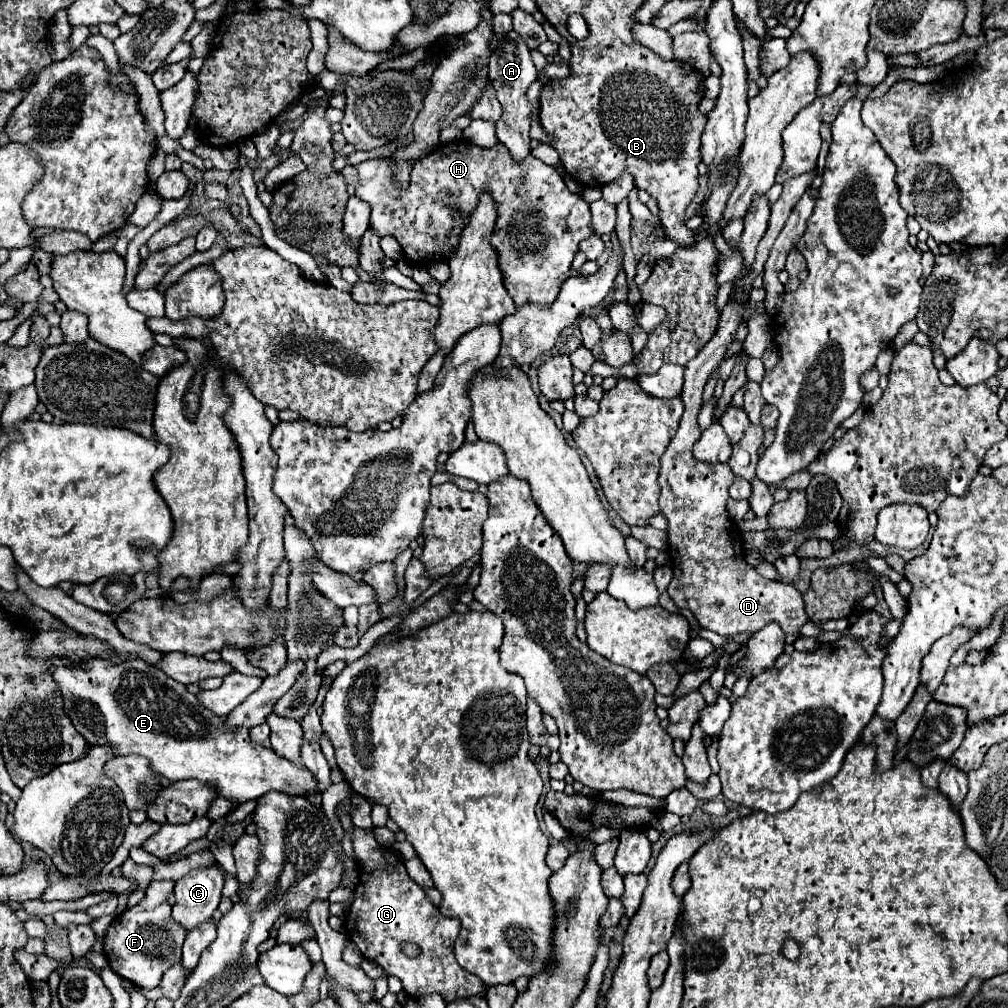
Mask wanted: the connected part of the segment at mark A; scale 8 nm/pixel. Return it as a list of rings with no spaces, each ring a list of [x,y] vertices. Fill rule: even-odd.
[[[509,31],[505,35],[495,35],[491,41],[491,61],[489,61],[489,79],[491,85],[497,91],[497,99],[503,105],[503,119],[497,123],[497,139],[511,151],[513,161],[523,161],[531,149],[529,149],[529,115],[537,113],[537,107],[529,105],[525,99],[527,87],[537,79],[539,71],[535,69],[529,49],[519,39],[515,31]]]

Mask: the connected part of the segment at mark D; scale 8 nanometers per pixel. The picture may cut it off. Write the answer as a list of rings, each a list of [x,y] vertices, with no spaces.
[[[727,303],[721,313],[713,339],[699,351],[685,367],[685,383],[681,399],[685,413],[679,429],[671,439],[667,451],[661,455],[659,473],[659,509],[669,521],[669,565],[673,579],[669,583],[669,595],[677,607],[689,609],[703,629],[715,631],[721,637],[755,635],[769,623],[779,623],[785,635],[799,637],[801,627],[809,621],[803,605],[803,595],[793,587],[779,581],[761,577],[753,565],[745,563],[741,551],[741,533],[727,515],[725,503],[729,499],[727,489],[733,483],[733,471],[727,463],[703,463],[691,453],[695,439],[701,435],[697,427],[697,413],[701,409],[701,393],[711,377],[713,369],[723,361],[727,347],[733,343],[739,325],[739,307]]]

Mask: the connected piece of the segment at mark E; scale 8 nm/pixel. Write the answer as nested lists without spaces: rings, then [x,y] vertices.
[[[19,567],[17,583],[37,607],[49,611],[67,627],[83,635],[97,637],[119,655],[135,657],[121,665],[113,665],[105,659],[91,659],[89,669],[51,669],[53,679],[59,681],[59,689],[63,691],[65,711],[89,745],[107,745],[113,755],[141,755],[157,775],[163,775],[169,781],[197,779],[203,785],[211,785],[219,797],[237,805],[259,799],[269,791],[283,791],[287,795],[323,793],[317,777],[303,763],[293,763],[277,755],[273,749],[251,743],[247,727],[227,729],[223,725],[225,717],[207,711],[197,695],[191,695],[183,683],[167,677],[161,669],[151,667],[157,665],[165,653],[125,639],[111,615],[103,615],[75,603],[59,587],[39,587]]]

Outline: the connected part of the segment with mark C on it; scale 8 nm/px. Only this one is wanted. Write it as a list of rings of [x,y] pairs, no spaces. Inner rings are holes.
[[[213,863],[209,867],[197,867],[175,881],[173,893],[177,901],[173,905],[173,919],[187,931],[211,919],[221,899],[223,875],[223,867]]]

